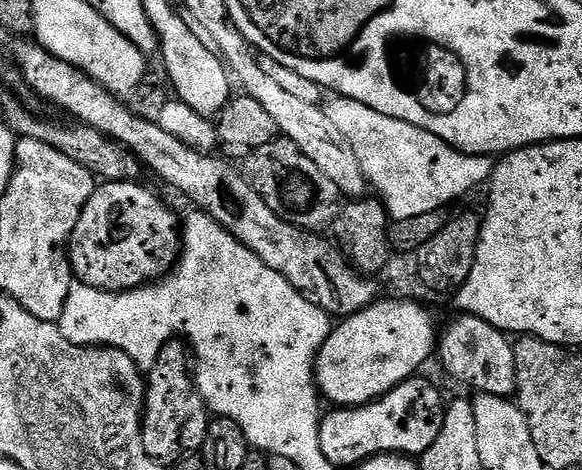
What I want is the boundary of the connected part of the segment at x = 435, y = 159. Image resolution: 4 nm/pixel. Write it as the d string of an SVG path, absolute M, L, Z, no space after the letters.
M335 96L324 112L355 151L370 187L381 197L392 221L411 220L426 212L444 209L493 176L494 159L462 154L425 129L384 116L350 98Z

